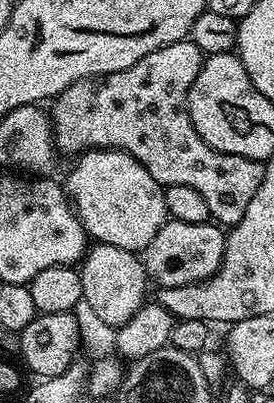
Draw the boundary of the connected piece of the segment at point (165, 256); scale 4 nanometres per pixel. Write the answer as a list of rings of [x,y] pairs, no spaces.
[[[168,220],[156,232],[152,244],[148,244],[144,251],[144,265],[146,277],[155,287],[171,286],[180,288],[188,284],[203,282],[217,272],[222,263],[226,234],[221,225],[213,221],[204,224],[184,224]]]

